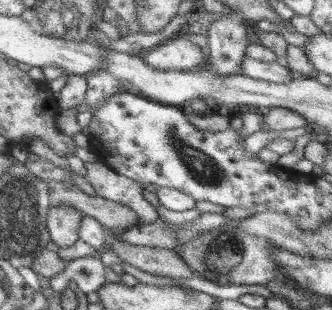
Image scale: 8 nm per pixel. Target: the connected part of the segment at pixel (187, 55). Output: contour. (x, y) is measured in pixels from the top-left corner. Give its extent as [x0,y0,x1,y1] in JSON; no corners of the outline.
[142,38,207,70]

